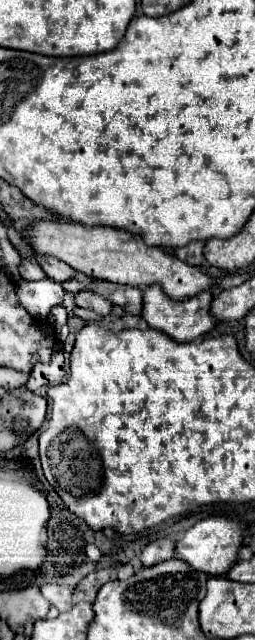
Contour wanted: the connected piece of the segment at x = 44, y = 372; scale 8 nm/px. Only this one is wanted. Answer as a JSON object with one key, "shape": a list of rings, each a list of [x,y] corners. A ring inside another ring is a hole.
{"shape":[[[56,347],[54,351],[54,357],[50,363],[38,363],[32,373],[30,373],[30,379],[26,383],[26,389],[30,389],[32,393],[38,393],[38,395],[44,395],[44,391],[52,385],[58,385],[64,381],[64,375],[66,375],[66,369],[64,369],[64,355],[62,355],[62,349]]]}

